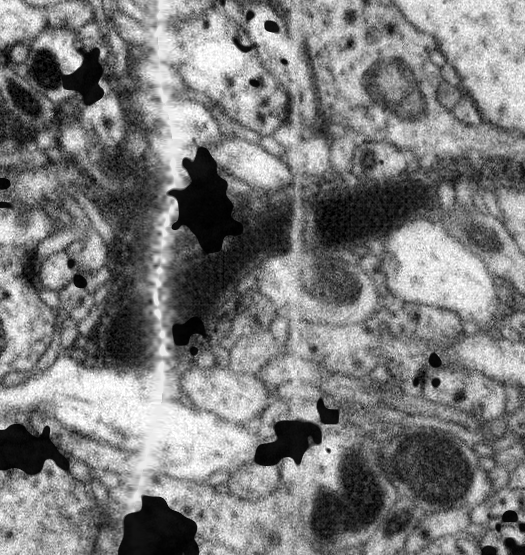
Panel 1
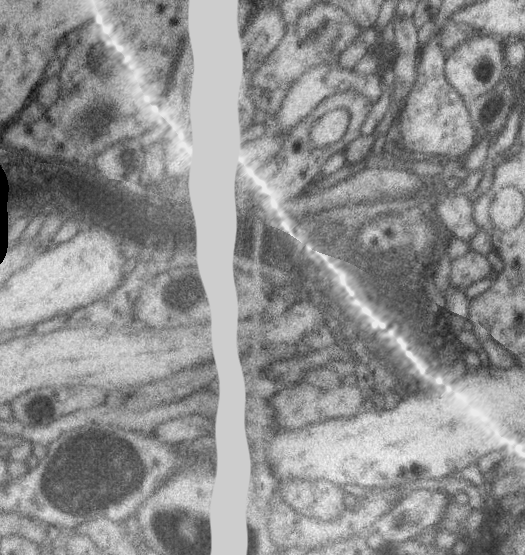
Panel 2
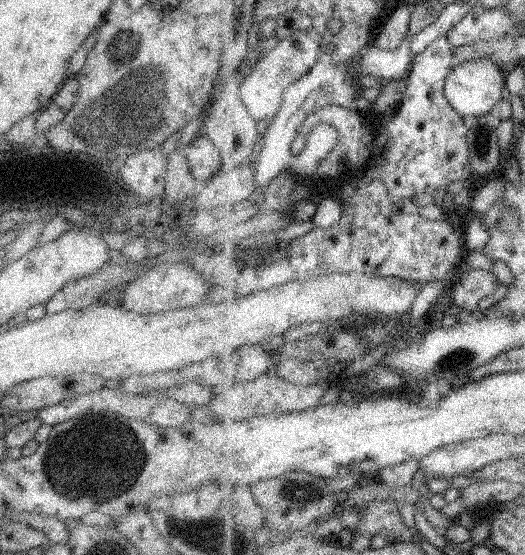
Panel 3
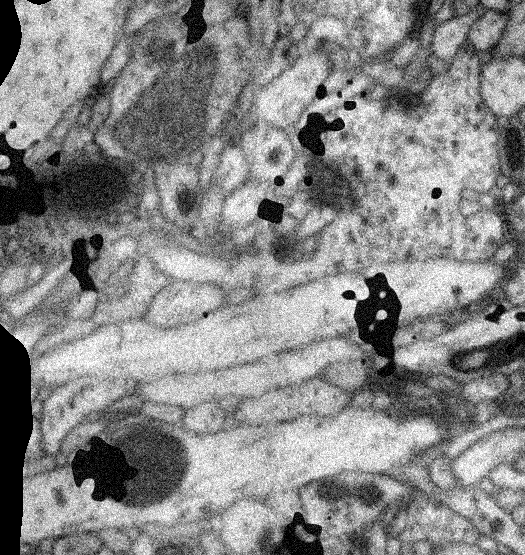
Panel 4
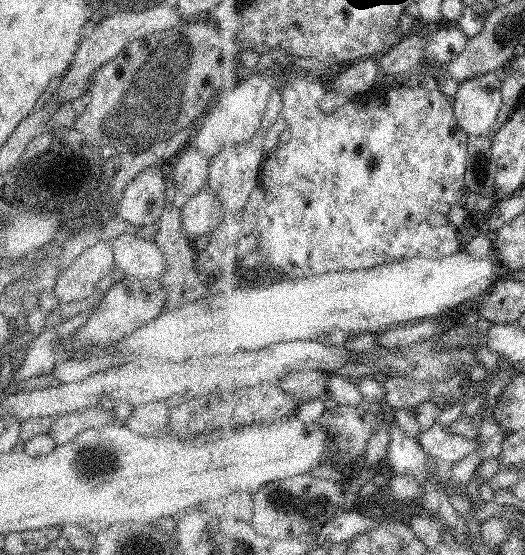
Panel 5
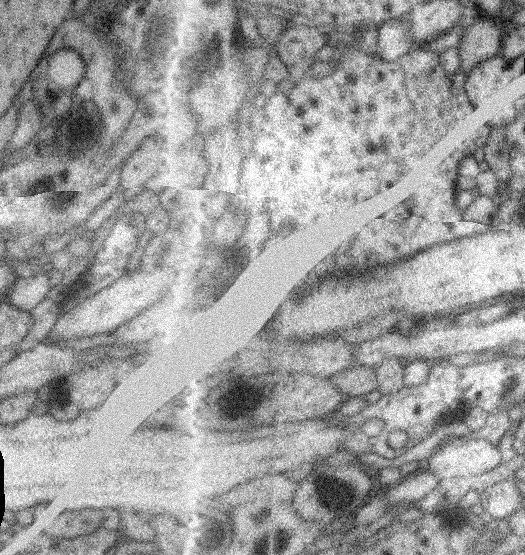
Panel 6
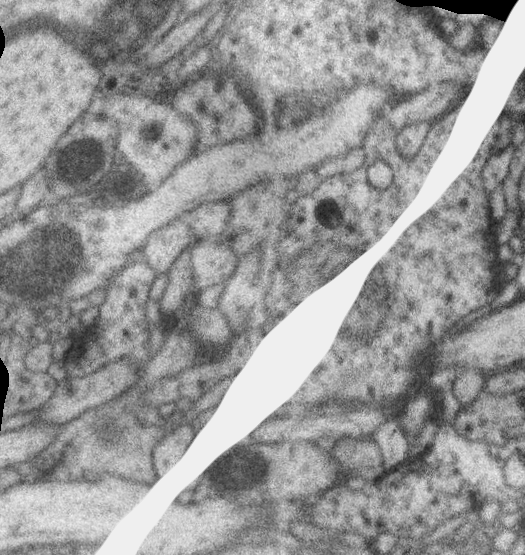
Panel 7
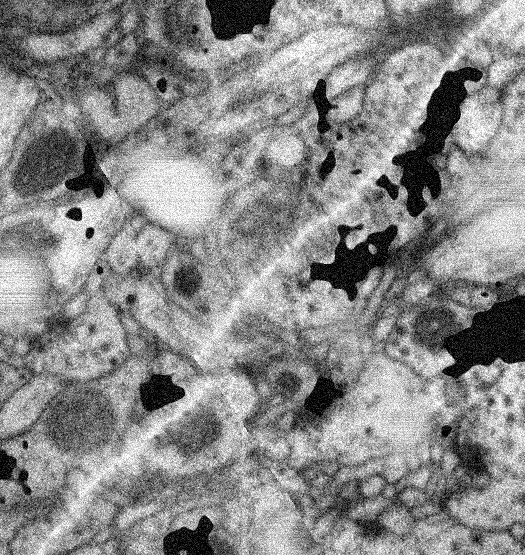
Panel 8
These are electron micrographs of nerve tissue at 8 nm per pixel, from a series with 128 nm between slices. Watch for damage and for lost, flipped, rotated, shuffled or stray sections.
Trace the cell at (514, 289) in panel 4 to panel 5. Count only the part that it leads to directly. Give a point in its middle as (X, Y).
(507, 303)

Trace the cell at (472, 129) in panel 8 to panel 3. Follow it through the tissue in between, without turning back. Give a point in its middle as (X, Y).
(475, 89)

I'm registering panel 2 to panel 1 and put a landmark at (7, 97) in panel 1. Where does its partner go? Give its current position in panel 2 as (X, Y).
(521, 90)

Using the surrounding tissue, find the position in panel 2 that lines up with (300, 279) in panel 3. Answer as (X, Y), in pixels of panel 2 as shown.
(326, 290)

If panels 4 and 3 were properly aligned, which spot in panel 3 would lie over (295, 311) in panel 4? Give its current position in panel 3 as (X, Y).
(255, 311)

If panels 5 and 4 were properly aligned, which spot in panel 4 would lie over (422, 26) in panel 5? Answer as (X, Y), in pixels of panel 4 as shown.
(449, 19)

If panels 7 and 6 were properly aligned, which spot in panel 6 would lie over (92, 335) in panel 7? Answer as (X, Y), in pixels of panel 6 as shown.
(87, 271)

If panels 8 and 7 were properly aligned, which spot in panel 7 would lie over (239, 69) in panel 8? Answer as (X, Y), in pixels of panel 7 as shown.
(294, 107)

